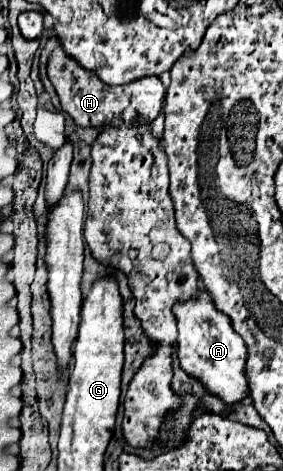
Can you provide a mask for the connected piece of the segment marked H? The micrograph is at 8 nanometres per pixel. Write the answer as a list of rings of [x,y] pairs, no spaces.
[[[56,47],[50,53],[46,69],[48,79],[52,81],[56,95],[60,99],[62,111],[68,113],[80,127],[102,127],[104,123],[118,123],[122,121],[122,111],[126,107],[136,109],[140,113],[140,121],[154,121],[164,103],[166,87],[158,77],[142,77],[138,81],[132,81],[130,85],[118,85],[118,87],[102,85],[102,81],[98,81],[94,73],[86,73],[86,69],[82,69],[76,61],[70,61],[70,57],[66,57],[62,47]]]

